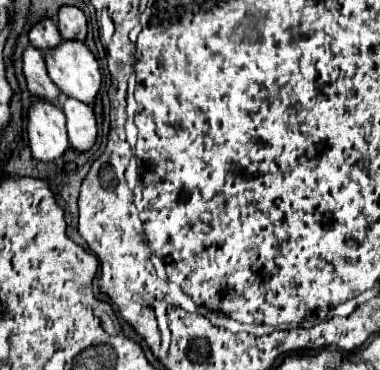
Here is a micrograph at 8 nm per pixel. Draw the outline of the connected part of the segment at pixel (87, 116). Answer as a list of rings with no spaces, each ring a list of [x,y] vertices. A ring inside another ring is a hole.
[[[65,98],[63,112],[67,116],[69,142],[75,152],[87,152],[97,140],[97,122],[91,106],[81,106],[75,98]]]

